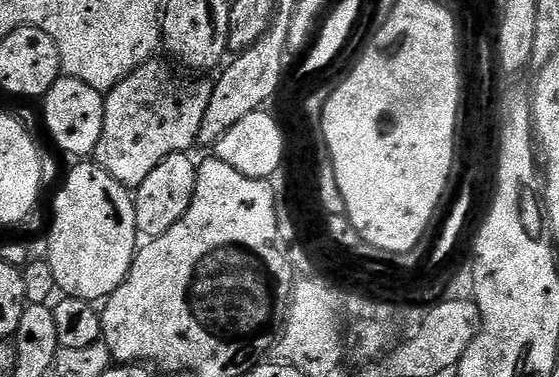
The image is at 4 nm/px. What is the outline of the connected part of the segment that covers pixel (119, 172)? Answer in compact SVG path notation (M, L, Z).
M157 61L144 62L105 94L103 136L99 136L99 144L92 152L103 172L130 188L143 184L167 156L184 154L197 146L199 128L207 104L211 104L213 82L205 79L208 77L190 76Z

